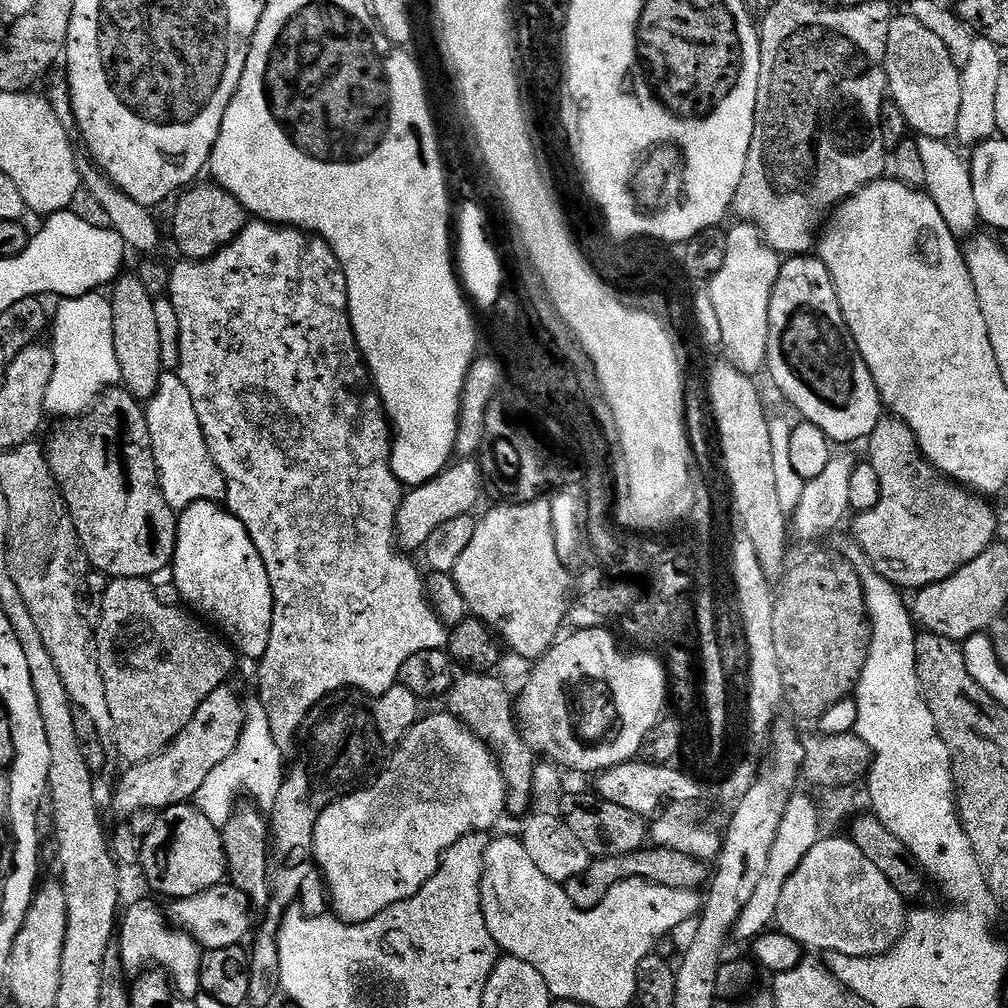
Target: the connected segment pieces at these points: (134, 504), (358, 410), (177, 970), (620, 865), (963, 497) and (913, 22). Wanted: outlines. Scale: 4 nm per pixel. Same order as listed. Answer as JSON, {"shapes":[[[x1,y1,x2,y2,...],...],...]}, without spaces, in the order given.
{"shapes":[[[113,386,82,416,69,419,46,443,48,465,78,530,89,565,109,578,156,578,176,557,177,509,166,502,160,489,146,408,127,388]],[[253,219,234,238,234,242,225,244,219,252,215,252,208,260,185,260,181,259,180,264,172,264,169,274,169,286,166,293,167,299,171,300,175,313,178,314,178,334,180,335,180,367,178,375,190,390,190,398,194,398,194,410,198,410,198,422,202,426,202,434,206,438,206,446,214,458,214,462,228,483,228,499,226,507,232,515,246,526,258,554,262,554,262,562,266,566,266,574,270,574,270,590,272,591,272,629,270,630,270,646,266,646,266,654,258,661,260,668,260,693,258,699,260,705,266,710,266,718,270,718,270,734,274,734,274,742,278,742,280,749,285,754,291,753,294,748,294,741,299,737,300,730,304,726,304,719,330,694,340,692,344,688,354,688,357,692,364,692,367,696,384,696,386,690,397,687,400,679,400,671,406,662,406,658,414,658,414,654,422,654,422,650,444,650,448,646,450,629,446,627,438,618,438,614,432,609,431,602,428,601,428,590,425,577,420,576,416,569,415,559,409,558,403,551,398,550,398,541,396,538,396,519,400,504,404,500,405,489,400,480,394,474,392,469,392,442,394,439,393,429,390,427,390,421,384,411,384,404,379,400,376,386,372,382,368,365,365,364,363,356,360,354,360,348,356,344,356,336,352,333,352,313,348,307,348,283,344,267,340,265,340,259,334,254,334,250,327,244,322,237,311,232,303,231,299,228,289,228,278,224,270,224,267,220]],[[132,904,123,909,118,924,118,943,125,973,143,973,155,966,170,977,170,983,179,995,195,998,200,990,200,957,202,949,193,936,173,926,152,904]],[[645,846,634,854,622,854,618,858,596,858,589,863,582,874,570,878,563,885,564,893,578,910,585,912,602,902,618,882,627,880,645,880,654,882,658,886,670,886,670,890,700,890,709,883,710,868,707,863,698,858,690,858,690,854,678,854,674,850]],[[891,414,881,415,878,426,874,426,868,435,866,447,867,459,878,473,878,482,882,482,882,498,878,498,878,506,874,506,874,510,866,510,855,517,852,532,856,535,857,546,872,563,869,564,871,571,877,572,901,590,919,590,950,578,962,570,962,566,974,562,978,554,992,547,997,536,996,512,988,505,991,503,971,488,949,480,928,463,906,422]],[[897,15,890,26,886,63,890,99,902,110,909,129,913,133,916,132,917,137,929,136,939,140,955,137,958,126,958,109,962,107,962,82,960,81,960,69,950,58,950,50,946,50,942,38,926,30,926,26,922,26,922,22,918,22,913,16]]]}

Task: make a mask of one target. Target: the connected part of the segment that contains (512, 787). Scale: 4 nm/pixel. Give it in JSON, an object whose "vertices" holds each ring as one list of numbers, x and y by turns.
{"vertices":[[465,671,457,675,456,681,452,683,446,703,447,711,457,716,495,756,508,787,507,811,511,815,513,812,514,815,523,817,529,811,527,808,531,806,532,800,534,801,532,787,538,756,520,733,520,721,516,718,513,693,512,696,508,693,507,686,496,674]]}

